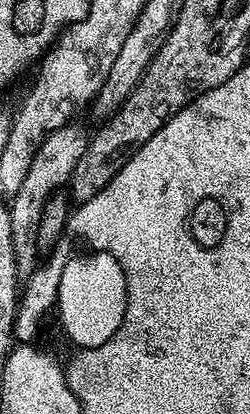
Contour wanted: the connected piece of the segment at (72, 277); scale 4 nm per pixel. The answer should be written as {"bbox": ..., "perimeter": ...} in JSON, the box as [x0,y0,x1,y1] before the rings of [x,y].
{"bbox":[55,252,126,350],"perimeter":[[[109,252],[86,253],[65,260],[55,305],[66,334],[83,350],[109,341],[118,332],[126,312],[126,276],[118,260]]]}

